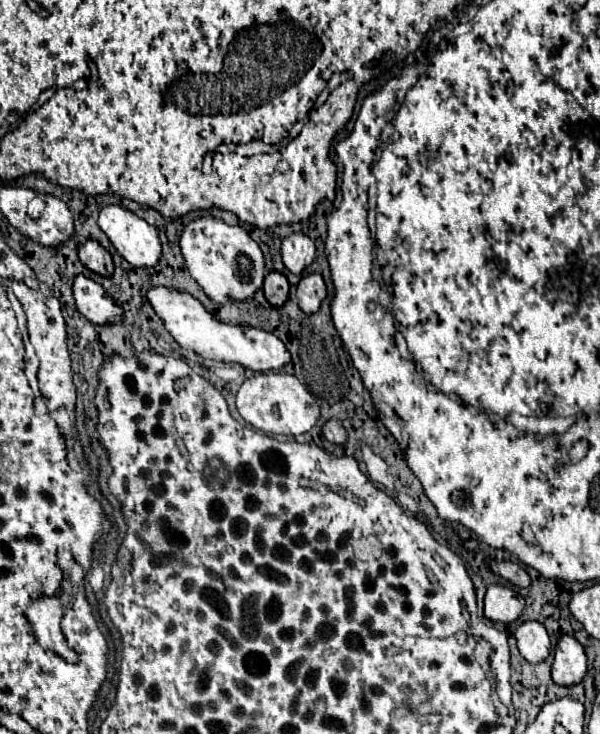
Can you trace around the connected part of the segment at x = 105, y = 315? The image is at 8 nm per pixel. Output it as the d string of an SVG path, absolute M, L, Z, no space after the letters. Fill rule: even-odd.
M76 274L72 282L72 292L76 300L76 308L82 316L86 316L94 324L120 322L122 310L114 304L114 300L104 292L104 288L88 276Z

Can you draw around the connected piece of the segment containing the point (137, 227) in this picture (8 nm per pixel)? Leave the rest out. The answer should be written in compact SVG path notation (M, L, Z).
M118 204L104 206L100 210L98 226L110 238L118 254L132 266L150 268L158 264L162 252L158 232L134 212Z

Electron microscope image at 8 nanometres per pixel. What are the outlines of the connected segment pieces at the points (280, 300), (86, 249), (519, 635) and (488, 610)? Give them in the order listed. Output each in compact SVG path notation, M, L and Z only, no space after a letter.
M268 272L264 278L264 296L272 306L282 306L288 300L288 280L280 272Z
M86 240L84 244L80 244L78 246L78 256L88 270L92 270L100 276L112 276L112 272L114 272L112 256L96 240Z
M522 622L516 628L514 638L518 640L520 654L530 664L544 662L546 656L550 654L550 638L548 638L546 628L540 622Z
M492 584L486 590L484 596L484 616L492 622L514 622L524 610L524 598L502 586L502 584Z

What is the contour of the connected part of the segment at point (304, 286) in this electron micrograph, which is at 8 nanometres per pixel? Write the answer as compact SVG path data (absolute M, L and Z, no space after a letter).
M308 274L298 282L296 300L304 314L318 312L324 298L326 298L326 284L320 274Z

